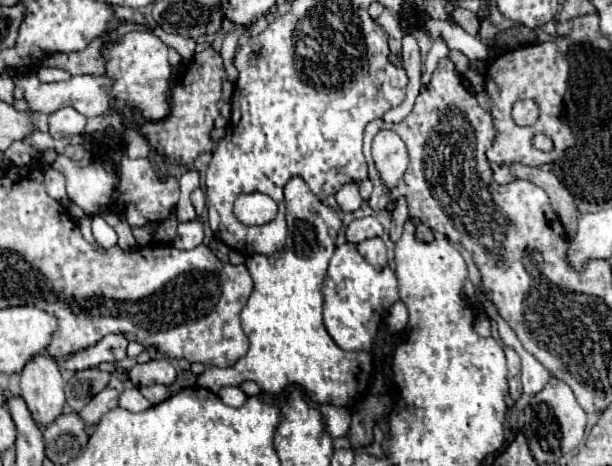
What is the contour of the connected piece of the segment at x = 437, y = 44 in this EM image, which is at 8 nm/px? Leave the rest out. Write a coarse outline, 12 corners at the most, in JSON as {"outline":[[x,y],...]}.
{"outline":[[430,37],[424,61],[422,85],[428,85],[438,61],[450,51],[442,37]]}

